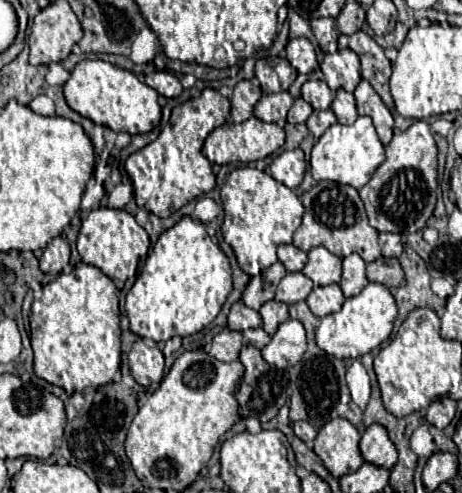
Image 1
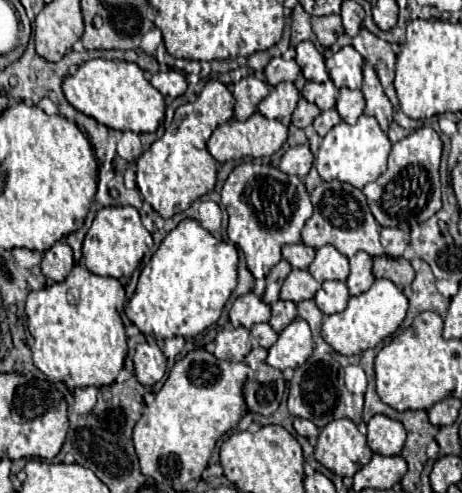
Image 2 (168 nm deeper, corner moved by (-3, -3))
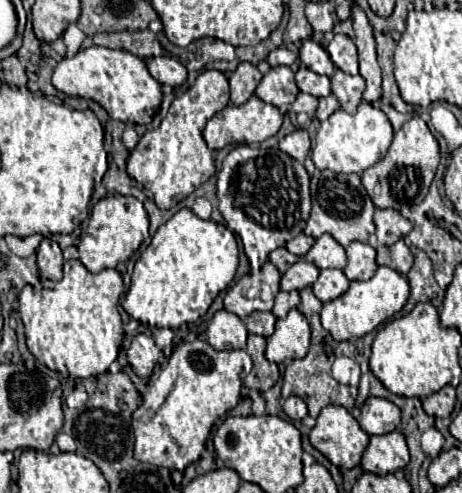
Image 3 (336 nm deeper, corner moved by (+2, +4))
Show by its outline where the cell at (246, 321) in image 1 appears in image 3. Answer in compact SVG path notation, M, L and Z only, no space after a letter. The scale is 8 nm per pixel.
M271 261L261 265L259 273L243 275L225 293L225 309L245 319L253 311L271 311L273 299L279 293L279 271Z

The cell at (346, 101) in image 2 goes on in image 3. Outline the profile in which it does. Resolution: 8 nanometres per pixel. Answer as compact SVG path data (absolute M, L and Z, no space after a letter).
M337 69L335 75L331 77L331 91L339 99L341 109L353 115L357 105L361 103L361 95L365 91L365 79L361 75L347 75L341 69Z

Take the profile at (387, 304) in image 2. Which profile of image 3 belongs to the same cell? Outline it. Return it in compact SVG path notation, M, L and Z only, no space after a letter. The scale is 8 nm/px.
M381 265L369 281L353 281L341 297L325 303L323 311L321 311L321 323L337 341L359 339L359 337L371 333L373 329L377 329L379 325L383 325L395 313L399 313L405 307L407 297L409 297L407 277L397 273L391 267Z

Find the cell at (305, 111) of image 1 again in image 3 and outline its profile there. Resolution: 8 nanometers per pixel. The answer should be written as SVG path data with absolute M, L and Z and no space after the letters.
M299 93L295 103L289 107L291 123L295 127L307 127L315 117L315 109L317 109L317 99L309 93Z

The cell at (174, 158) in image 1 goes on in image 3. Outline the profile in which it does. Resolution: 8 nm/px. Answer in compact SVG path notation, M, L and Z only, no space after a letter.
M217 69L203 71L195 85L177 97L167 117L153 131L147 131L127 159L127 173L135 179L157 203L159 209L171 209L191 195L201 183L205 183L215 173L215 163L211 149L203 139L205 123L229 103L229 83L227 77Z

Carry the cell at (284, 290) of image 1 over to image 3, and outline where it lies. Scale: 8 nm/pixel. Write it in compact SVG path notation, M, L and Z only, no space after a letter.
M301 259L283 273L281 289L283 291L293 291L293 289L301 291L301 289L313 285L313 281L317 281L317 277L319 277L319 269L313 263Z

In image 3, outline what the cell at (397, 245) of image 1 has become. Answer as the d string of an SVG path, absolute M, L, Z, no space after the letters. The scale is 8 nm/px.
M377 209L375 225L377 225L375 235L383 245L393 245L413 229L413 223L405 219L397 209Z

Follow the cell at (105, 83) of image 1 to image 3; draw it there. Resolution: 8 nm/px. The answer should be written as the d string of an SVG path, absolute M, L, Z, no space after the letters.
M91 45L73 57L65 57L55 67L53 85L67 95L95 99L113 119L123 123L147 125L161 105L161 83L151 77L147 65L137 55L125 49Z

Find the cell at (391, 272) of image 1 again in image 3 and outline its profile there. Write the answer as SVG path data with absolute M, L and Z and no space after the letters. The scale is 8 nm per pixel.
M401 239L389 247L387 245L377 247L377 263L387 265L387 267L405 275L413 265L413 255L411 255L407 243Z

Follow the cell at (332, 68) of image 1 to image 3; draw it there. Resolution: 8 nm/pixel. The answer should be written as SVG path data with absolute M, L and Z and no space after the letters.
M335 35L331 43L327 45L327 51L333 59L333 63L349 73L349 75L359 75L359 63L357 63L357 47L351 37L347 35Z

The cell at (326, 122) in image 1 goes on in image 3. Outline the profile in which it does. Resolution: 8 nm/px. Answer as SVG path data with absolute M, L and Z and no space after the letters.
M329 95L329 97L321 97L319 99L319 107L317 107L317 119L325 121L329 115L333 115L339 109L339 101L337 97Z

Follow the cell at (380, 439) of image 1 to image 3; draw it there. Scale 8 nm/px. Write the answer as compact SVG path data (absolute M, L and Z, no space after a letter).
M369 397L361 407L359 425L369 435L385 435L401 425L401 411L383 397Z

